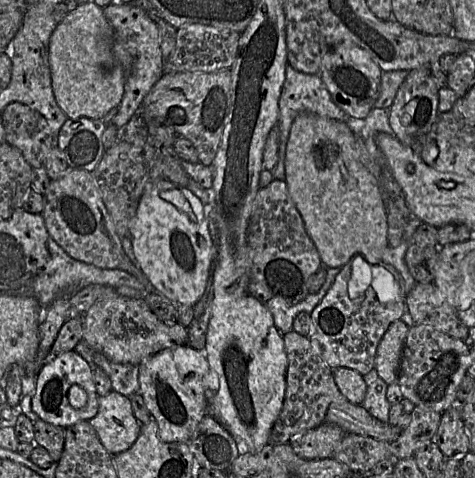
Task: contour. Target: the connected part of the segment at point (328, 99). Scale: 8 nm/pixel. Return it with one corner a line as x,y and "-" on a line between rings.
287,63
286,77
279,100
279,118
277,122
279,129
279,150
277,164
271,171
273,180
285,181
285,157
290,130
296,117
304,112
340,122
351,117
335,104
328,89
318,74
311,75
298,72

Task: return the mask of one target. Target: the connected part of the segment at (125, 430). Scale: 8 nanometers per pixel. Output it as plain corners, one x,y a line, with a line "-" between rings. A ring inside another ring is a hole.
113,390
99,397
98,413
89,423
112,456
129,449
137,440
142,426
133,413
129,397

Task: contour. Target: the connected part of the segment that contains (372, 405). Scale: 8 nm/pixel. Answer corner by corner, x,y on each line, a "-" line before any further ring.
375,368
363,375
367,392
361,404
374,418
388,422
391,404
386,398
388,384
378,375

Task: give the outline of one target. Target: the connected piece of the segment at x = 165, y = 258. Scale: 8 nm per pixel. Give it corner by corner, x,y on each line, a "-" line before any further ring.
150,180
131,221
130,238
137,265
152,289
175,305
194,306
203,296
213,258
204,205
190,190
168,180

